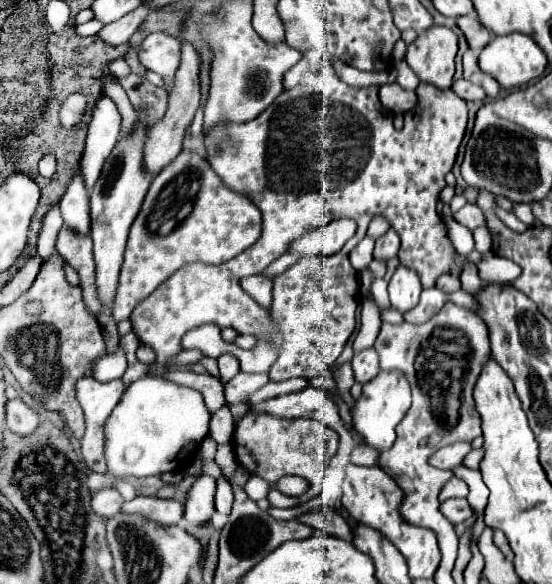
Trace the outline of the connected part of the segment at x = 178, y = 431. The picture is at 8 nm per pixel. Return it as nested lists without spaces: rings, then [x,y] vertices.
[[[143,376],[129,384],[105,422],[105,460],[107,472],[121,482],[127,476],[157,476],[173,472],[175,464],[183,466],[197,454],[197,446],[207,436],[211,412],[201,392],[179,386],[161,376]]]

